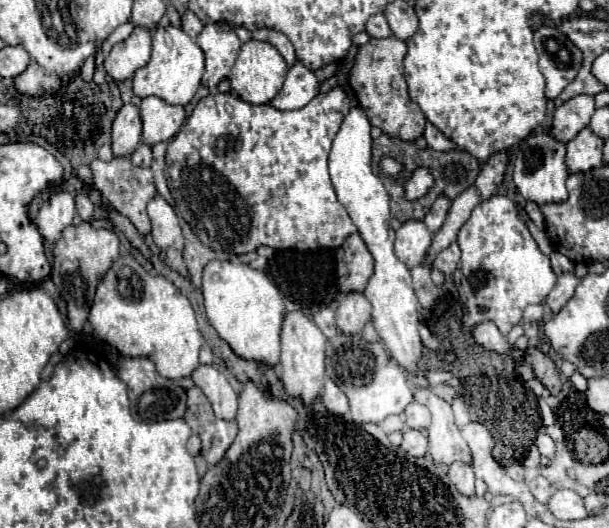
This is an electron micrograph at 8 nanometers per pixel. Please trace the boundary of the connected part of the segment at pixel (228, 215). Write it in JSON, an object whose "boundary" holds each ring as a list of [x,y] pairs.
{"boundary":[[[341,88],[317,94],[307,106],[291,112],[281,112],[269,104],[251,106],[231,92],[203,98],[173,138],[171,150],[167,150],[171,194],[185,222],[199,234],[199,240],[217,252],[245,254],[261,244],[277,250],[339,248],[347,236],[355,234],[357,228],[337,200],[327,172],[331,142],[349,108],[349,98]]]}

